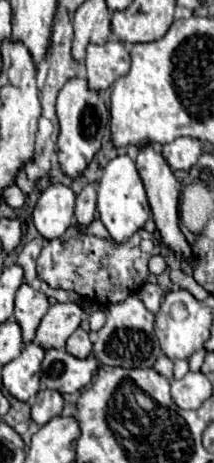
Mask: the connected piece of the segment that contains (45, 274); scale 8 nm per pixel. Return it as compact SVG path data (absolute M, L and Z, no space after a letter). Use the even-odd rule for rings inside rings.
M71 225L63 237L47 241L39 259L37 275L47 281L53 289L75 291L81 297L89 297L101 305L123 303L131 293L147 283L147 263L153 255L161 253L161 243L155 233L139 229L129 241L115 243L111 237L99 237L89 233L89 227ZM141 241L153 241L151 251L141 249Z

